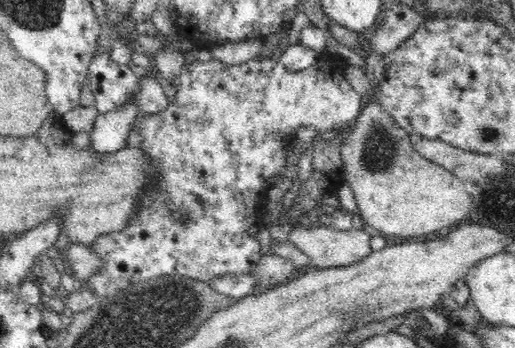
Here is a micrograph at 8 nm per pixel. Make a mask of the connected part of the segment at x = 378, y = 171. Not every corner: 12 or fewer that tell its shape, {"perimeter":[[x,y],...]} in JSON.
{"perimeter":[[364,102],[345,183],[382,235],[434,237],[472,210],[466,183]]}

